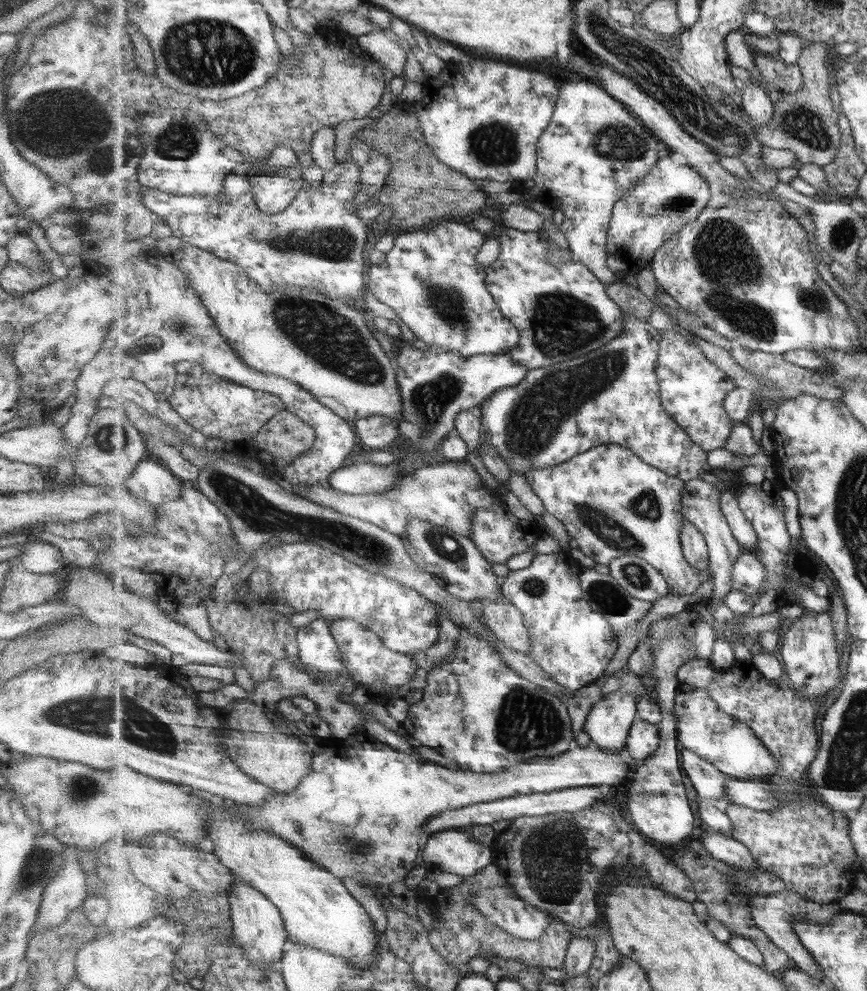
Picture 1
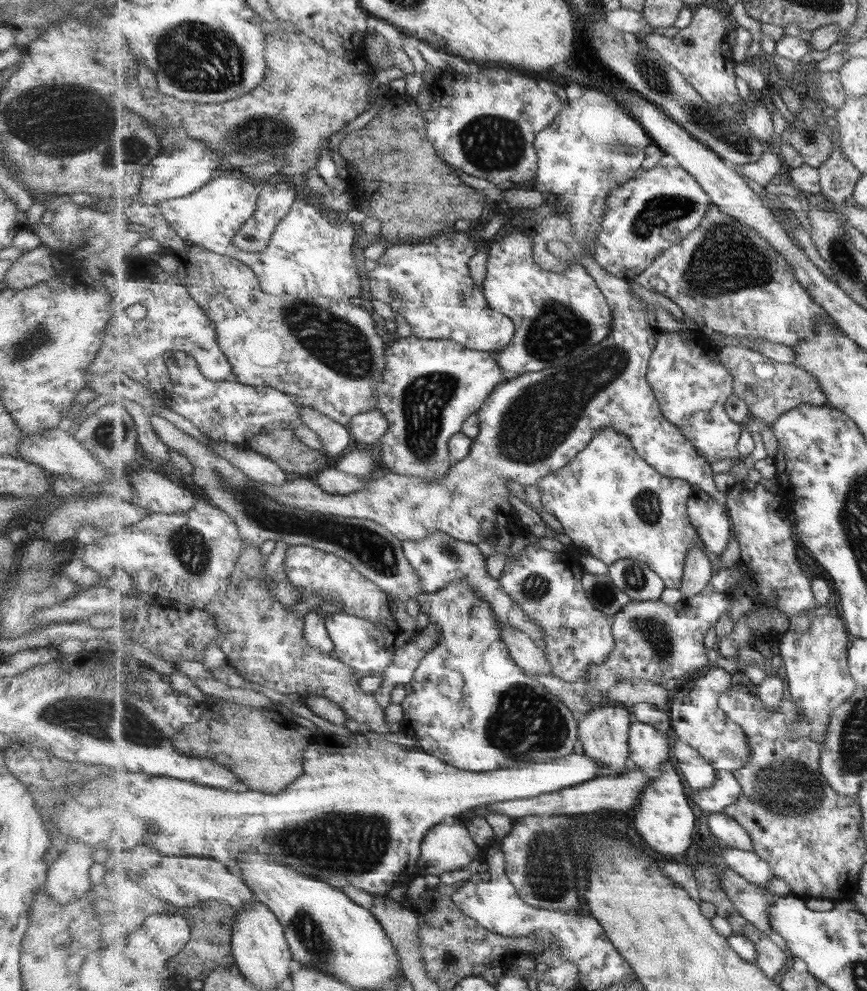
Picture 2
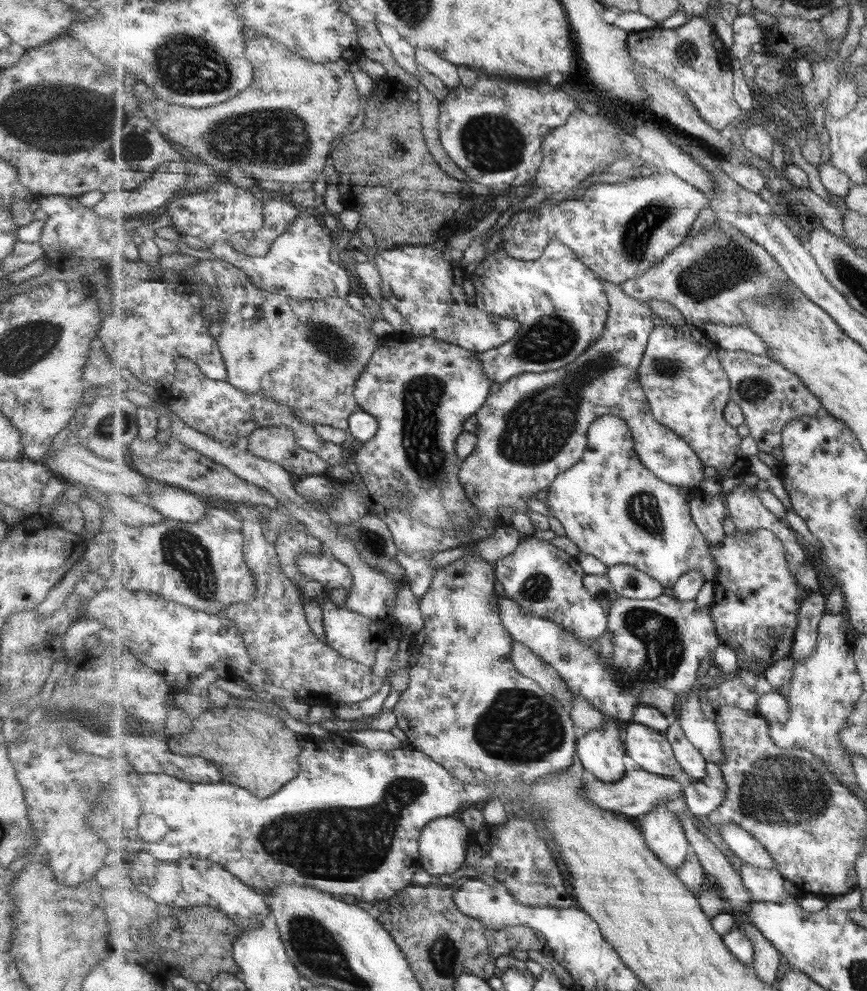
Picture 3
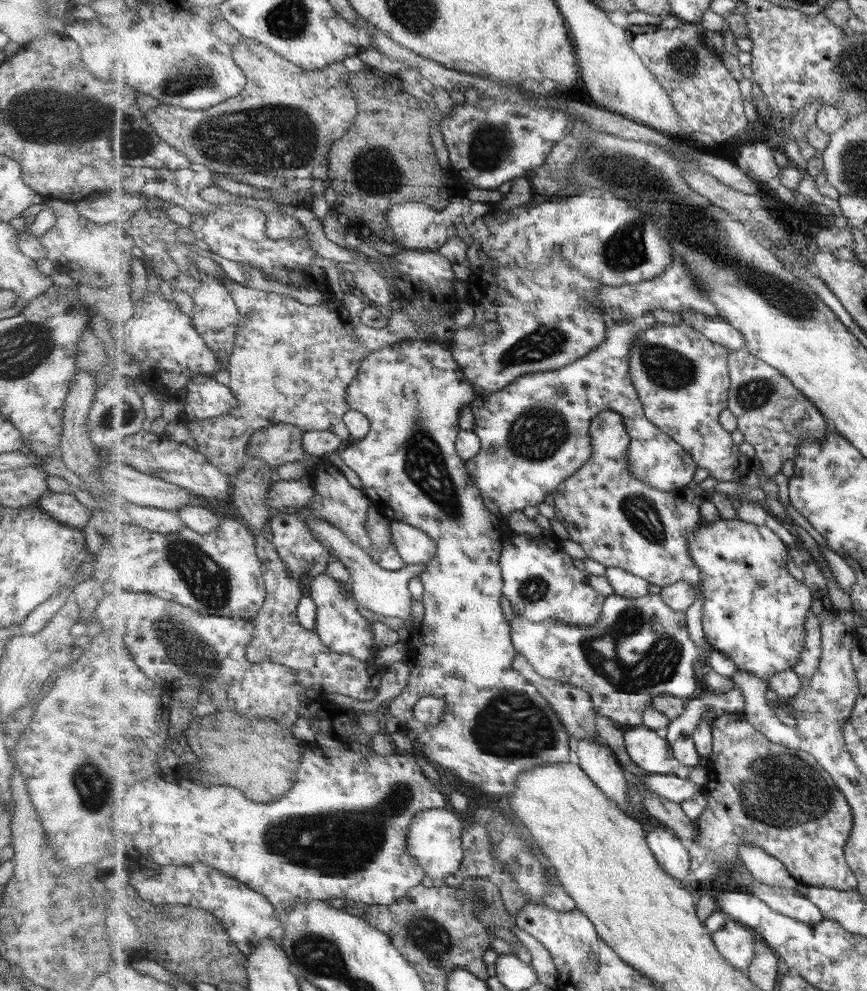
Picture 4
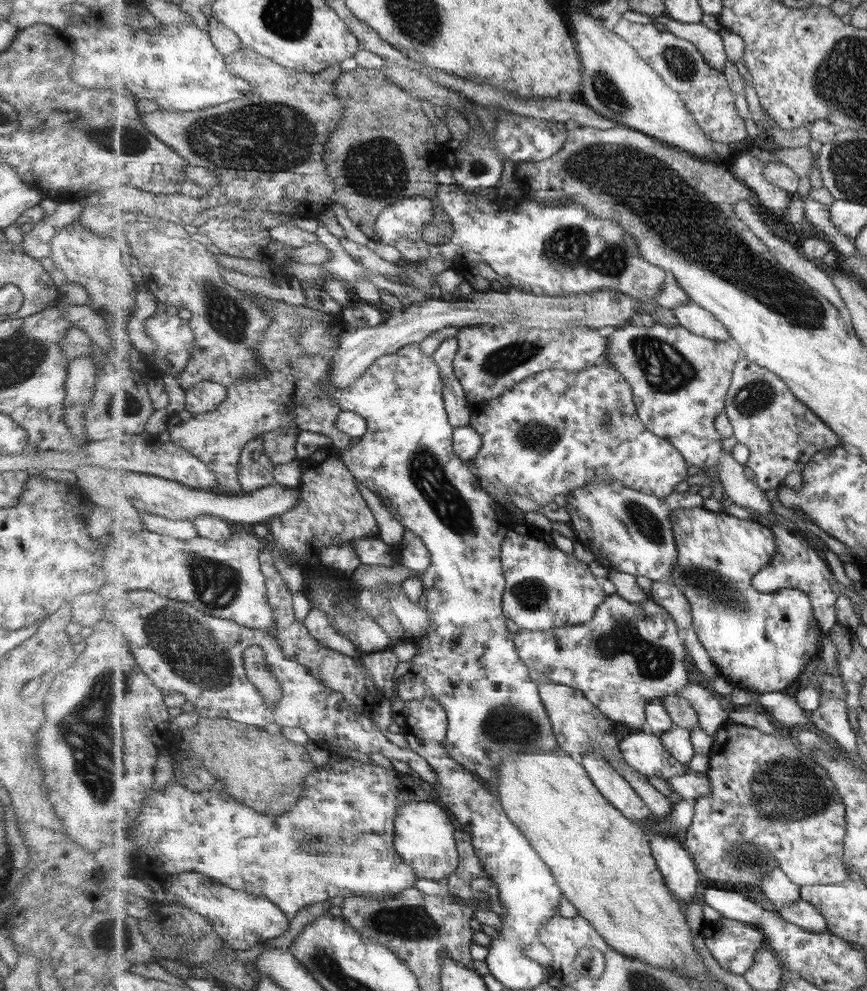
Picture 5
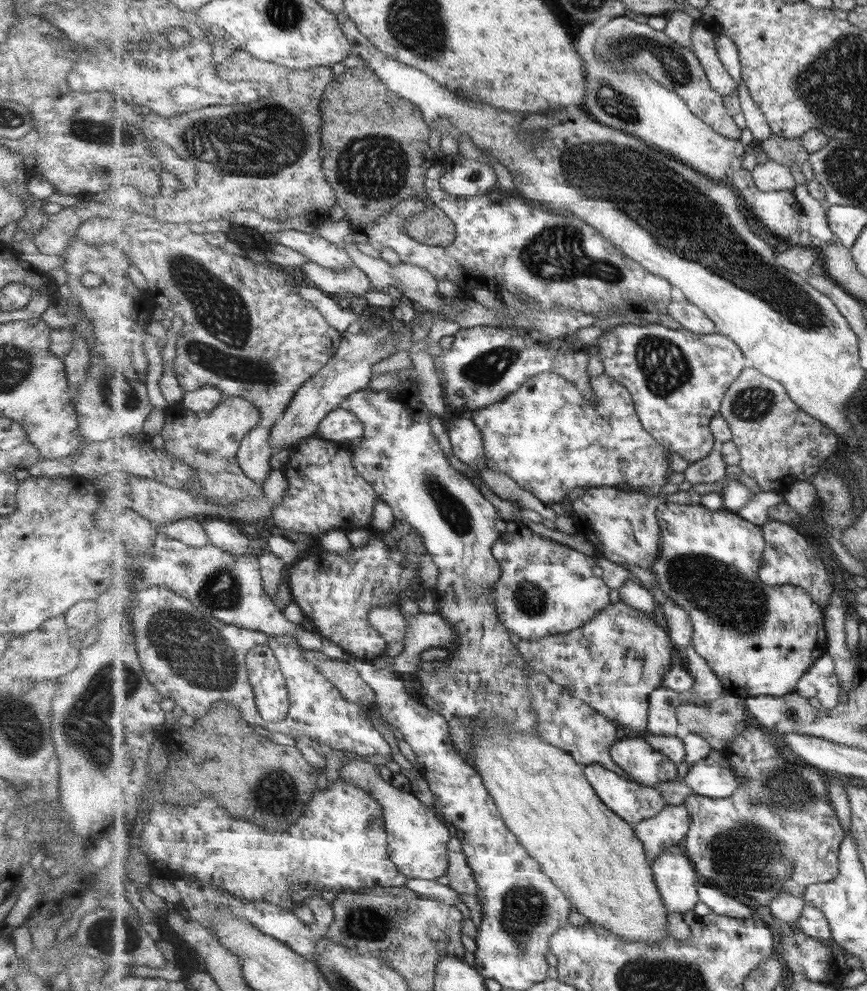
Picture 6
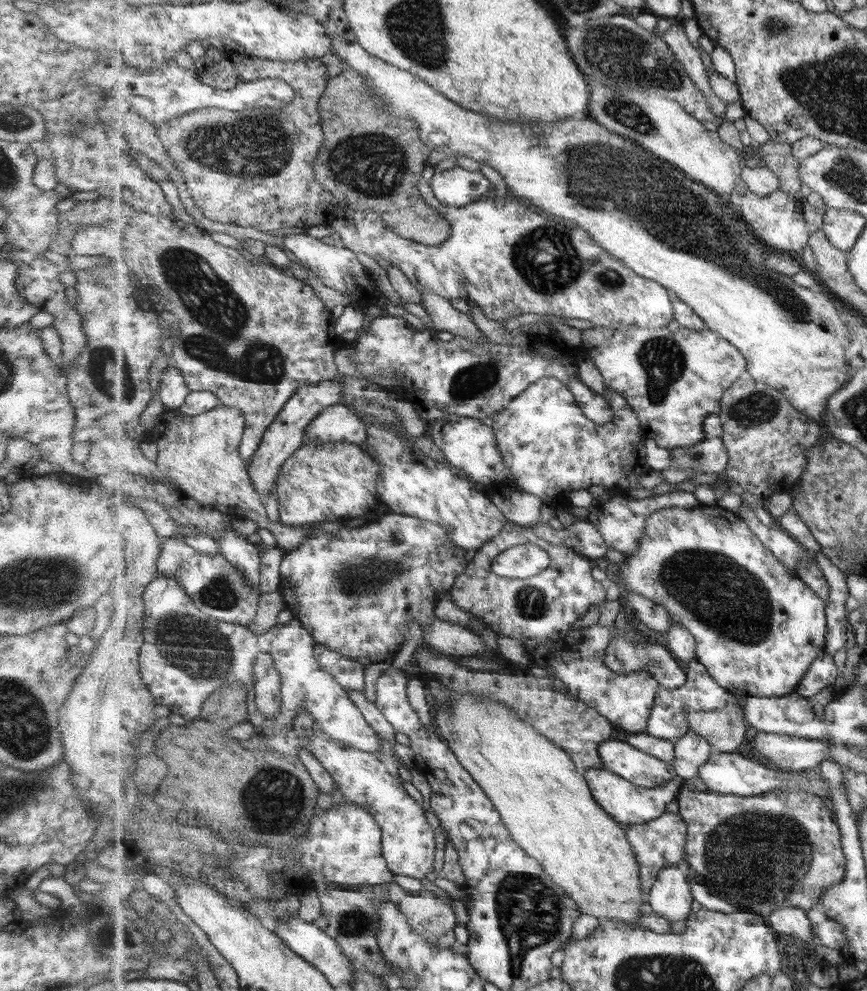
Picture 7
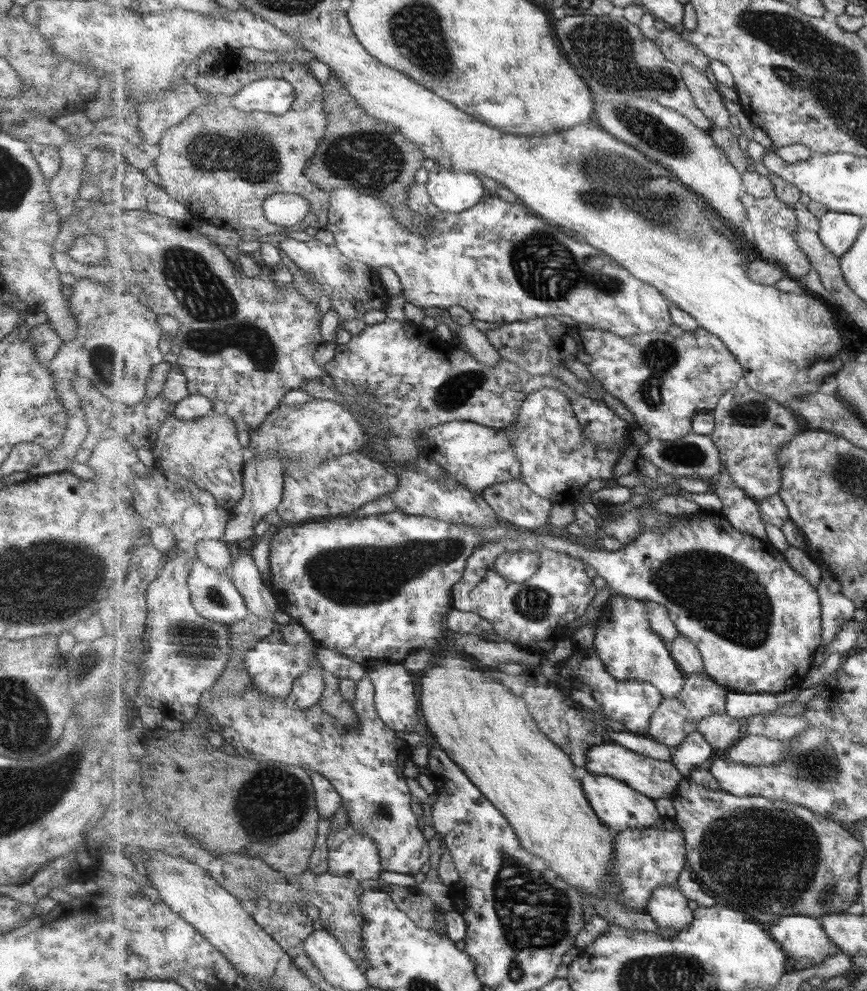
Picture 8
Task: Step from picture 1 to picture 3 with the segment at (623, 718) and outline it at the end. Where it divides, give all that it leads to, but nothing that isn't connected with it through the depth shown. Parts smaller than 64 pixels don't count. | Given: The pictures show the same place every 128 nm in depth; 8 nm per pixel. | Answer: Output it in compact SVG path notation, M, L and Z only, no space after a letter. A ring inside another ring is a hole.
M616 718L608 719L601 728L585 731L578 739L578 758L583 767L605 783L615 783L626 774L625 729L619 730L619 724Z

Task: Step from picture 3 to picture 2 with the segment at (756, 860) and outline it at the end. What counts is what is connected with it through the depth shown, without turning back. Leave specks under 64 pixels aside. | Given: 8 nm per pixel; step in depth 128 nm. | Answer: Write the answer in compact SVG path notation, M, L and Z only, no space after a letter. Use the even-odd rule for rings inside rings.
M711 813L706 815L708 826L712 834L724 842L726 846L747 852L756 852L754 840L750 832L733 818L724 813Z

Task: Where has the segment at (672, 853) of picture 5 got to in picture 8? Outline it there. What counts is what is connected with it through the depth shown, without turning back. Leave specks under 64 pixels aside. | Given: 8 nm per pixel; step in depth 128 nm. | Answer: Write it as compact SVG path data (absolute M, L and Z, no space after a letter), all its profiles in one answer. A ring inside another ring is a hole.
M679 882L657 888L645 910L657 926L677 932L690 926L696 917L695 910L689 908L689 899L679 889Z

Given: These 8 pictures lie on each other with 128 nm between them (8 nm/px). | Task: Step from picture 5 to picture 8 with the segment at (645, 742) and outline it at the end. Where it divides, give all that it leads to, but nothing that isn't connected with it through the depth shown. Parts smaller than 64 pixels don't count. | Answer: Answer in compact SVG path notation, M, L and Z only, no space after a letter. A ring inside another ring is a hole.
M612 742L593 747L590 752L587 752L586 770L590 774L611 776L616 780L621 780L637 792L642 792L655 800L657 798L671 799L678 792L679 785L687 779L672 762L639 755L637 752L632 752L630 749Z

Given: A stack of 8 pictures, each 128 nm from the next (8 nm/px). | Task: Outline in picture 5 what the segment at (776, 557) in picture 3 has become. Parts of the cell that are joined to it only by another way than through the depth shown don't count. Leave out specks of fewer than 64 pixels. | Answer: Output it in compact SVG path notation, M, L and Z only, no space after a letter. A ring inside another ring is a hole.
M704 506L690 509L675 509L671 513L671 520L674 524L674 537L679 546L679 550L678 559L674 564L670 577L674 581L675 586L689 599L692 606L692 627L696 630L698 639L706 648L708 655L715 661L718 668L720 668L720 676L725 677L731 684L734 684L736 688L743 688L749 692L759 692L760 694L786 692L788 688L794 686L794 684L801 679L805 669L813 662L816 654L820 654L820 651L822 650L822 640L825 636L819 621L815 618L811 597L807 592L803 592L798 588L785 588L777 592L768 593L761 592L752 585L754 583L754 576L772 561L773 555L776 553L777 539L775 538L774 532L767 525L764 525L757 520L753 520L753 518L741 520L739 517L731 516L731 514L726 511L713 512L711 509L706 509Z

